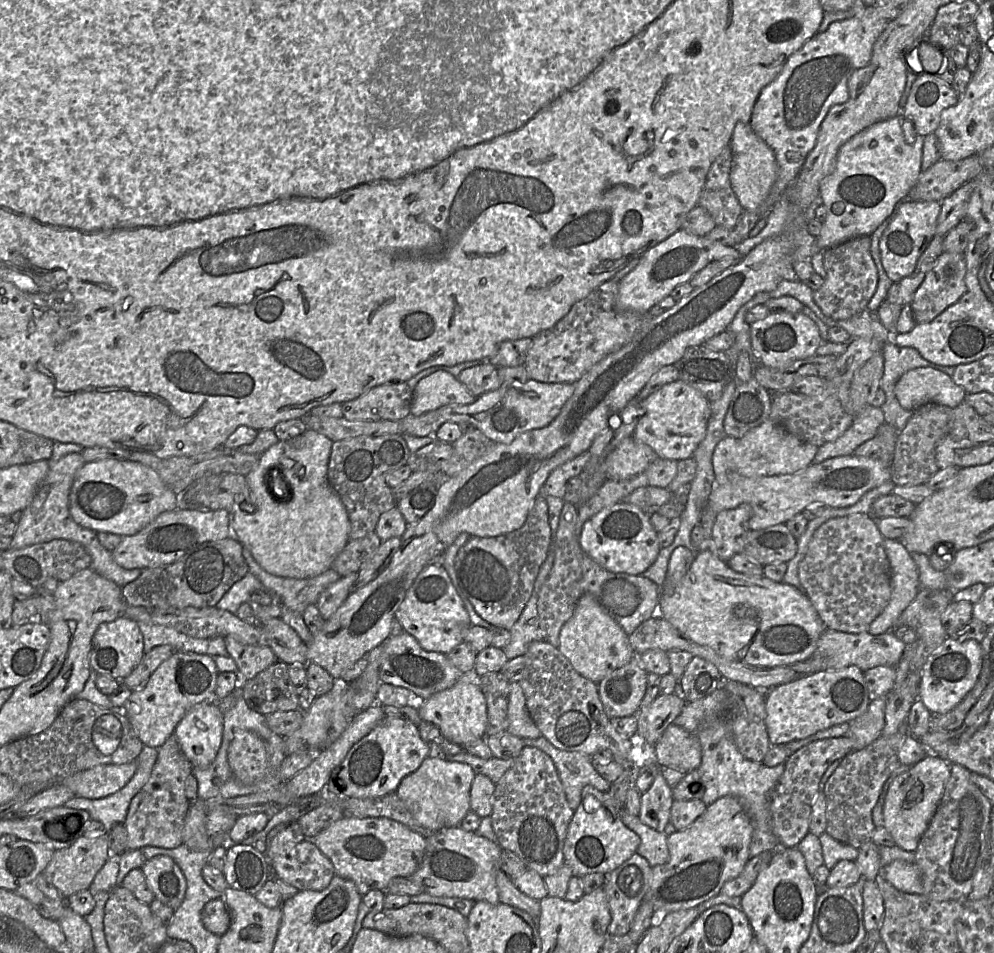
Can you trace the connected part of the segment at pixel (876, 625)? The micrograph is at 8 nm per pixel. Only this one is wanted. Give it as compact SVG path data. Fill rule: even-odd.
M899 540L883 541L890 565L890 599L883 611L871 622L868 633L877 635L892 631L902 611L914 600L920 589L918 567Z

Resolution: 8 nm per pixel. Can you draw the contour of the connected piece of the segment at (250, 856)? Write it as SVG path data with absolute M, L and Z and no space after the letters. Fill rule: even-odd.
M236 843L226 849L222 874L230 888L255 895L270 878L267 855L251 845Z

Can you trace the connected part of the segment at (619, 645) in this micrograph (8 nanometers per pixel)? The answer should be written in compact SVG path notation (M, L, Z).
M591 594L581 596L572 617L561 628L558 649L579 674L595 684L636 656L629 643L628 634Z

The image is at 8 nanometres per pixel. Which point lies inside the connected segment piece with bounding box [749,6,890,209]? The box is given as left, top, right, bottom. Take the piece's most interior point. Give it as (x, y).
(788, 113)

